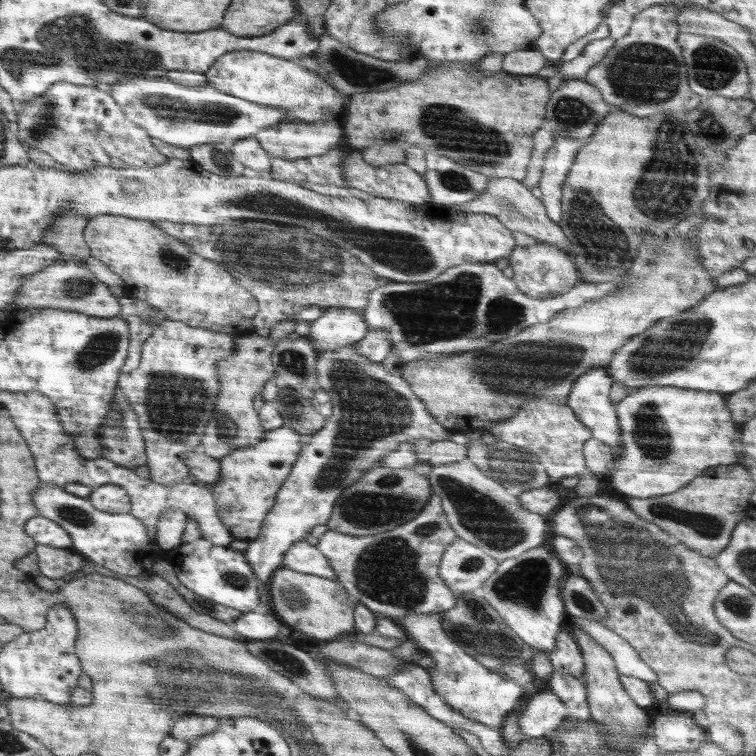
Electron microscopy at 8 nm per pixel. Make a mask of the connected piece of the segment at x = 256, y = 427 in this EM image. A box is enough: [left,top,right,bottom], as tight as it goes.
[200,331,275,462]

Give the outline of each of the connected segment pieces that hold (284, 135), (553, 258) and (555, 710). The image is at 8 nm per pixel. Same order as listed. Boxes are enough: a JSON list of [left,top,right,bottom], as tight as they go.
[[254,120,344,160],[507,243,578,299],[518,688,566,738]]

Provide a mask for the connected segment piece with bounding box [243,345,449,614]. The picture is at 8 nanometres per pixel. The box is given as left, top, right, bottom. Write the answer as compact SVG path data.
M354 345L344 346L344 348L338 348L338 350L320 350L317 354L318 360L316 360L315 367L317 384L319 384L320 389L325 390L329 394L330 400L332 401L333 413L327 416L327 422L324 424L323 428L319 432L316 432L316 434L312 435L310 442L306 443L302 447L302 450L299 452L299 458L293 462L291 473L281 484L281 487L276 493L274 506L272 506L264 517L263 525L259 530L259 535L255 539L248 541L248 548L243 552L245 559L252 567L252 571L254 571L254 575L258 578L260 584L261 604L258 606L257 610L260 610L260 612L263 612L264 614L272 612L271 599L267 586L270 583L270 578L274 575L274 572L282 567L281 558L284 556L284 553L292 546L293 542L304 540L314 526L318 526L318 524L325 524L332 514L334 503L338 500L338 498L340 498L340 495L344 492L344 489L347 489L353 482L356 482L367 470L373 469L374 466L377 466L377 462L380 458L383 459L387 454L393 453L402 443L416 441L422 438L431 440L432 443L436 441L448 440L449 430L446 430L438 424L438 422L436 422L436 417L433 417L432 414L426 410L424 403L412 392L411 384L406 382L404 378L401 377L401 374L396 368L388 371L384 369L382 363L374 364L374 362L370 362L368 358L362 358L362 354L356 350L356 346Z

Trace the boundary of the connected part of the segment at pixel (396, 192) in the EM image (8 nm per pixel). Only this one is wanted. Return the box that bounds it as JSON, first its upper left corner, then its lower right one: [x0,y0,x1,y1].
[342,148,431,205]

